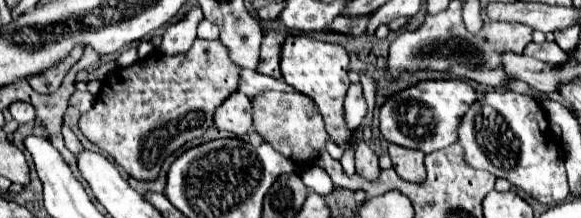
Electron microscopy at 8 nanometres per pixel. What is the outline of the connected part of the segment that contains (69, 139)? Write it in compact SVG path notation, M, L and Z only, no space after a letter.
M62 127L62 135L64 135L64 143L68 147L68 151L72 151L76 157L82 153L82 145L78 141L78 137L68 129L68 127Z

